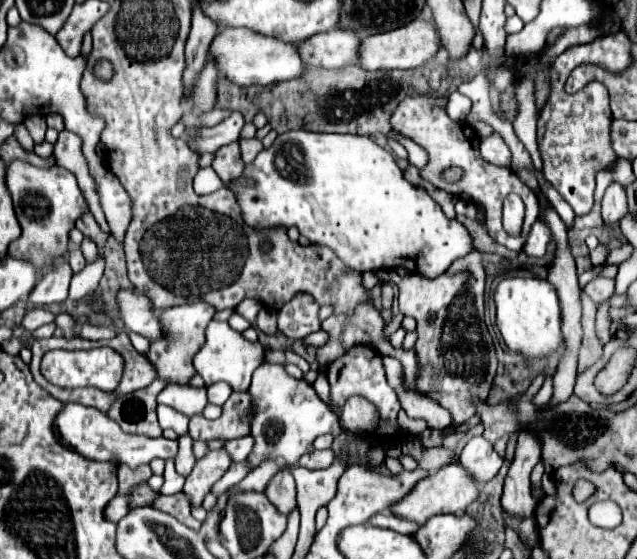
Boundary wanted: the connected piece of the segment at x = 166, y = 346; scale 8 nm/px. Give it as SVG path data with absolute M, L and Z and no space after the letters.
M201 300L193 304L171 306L159 312L159 324L161 324L163 334L159 340L153 340L149 350L145 352L145 358L155 366L158 377L178 384L186 384L190 380L188 385L194 387L205 385L201 376L193 368L193 356L201 350L201 344L205 344L205 328L209 320L213 318L213 314L215 314L215 308Z

